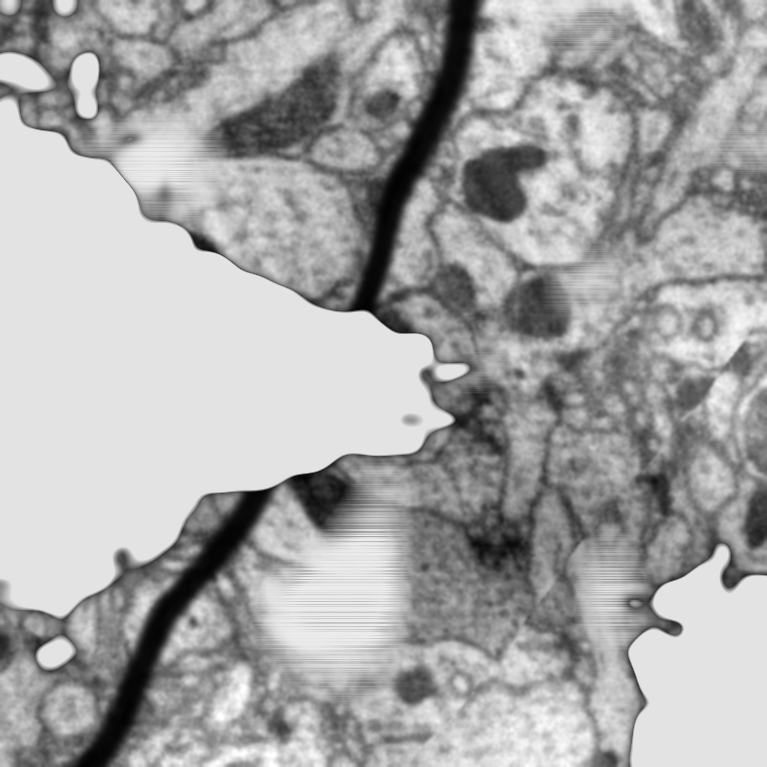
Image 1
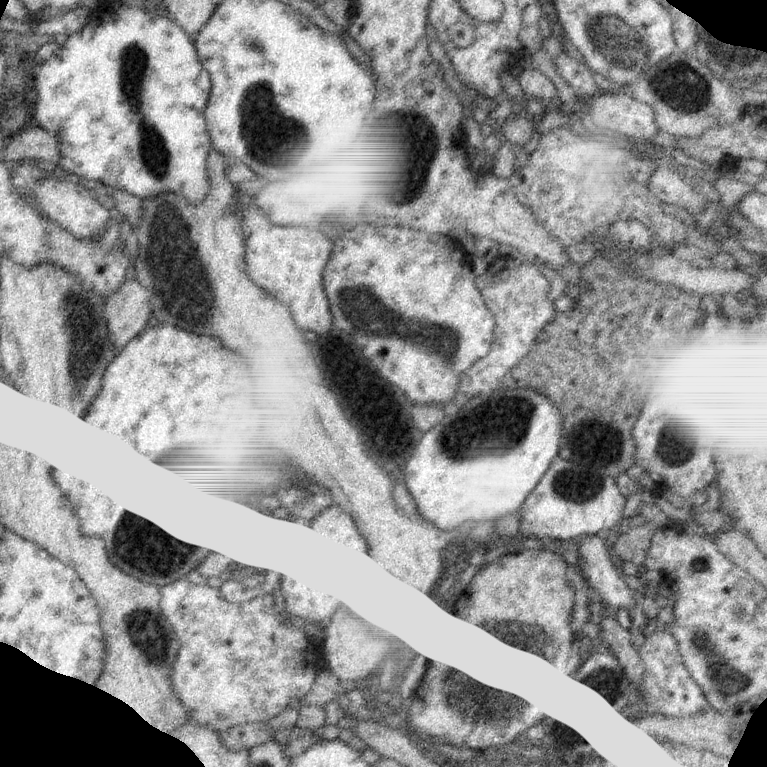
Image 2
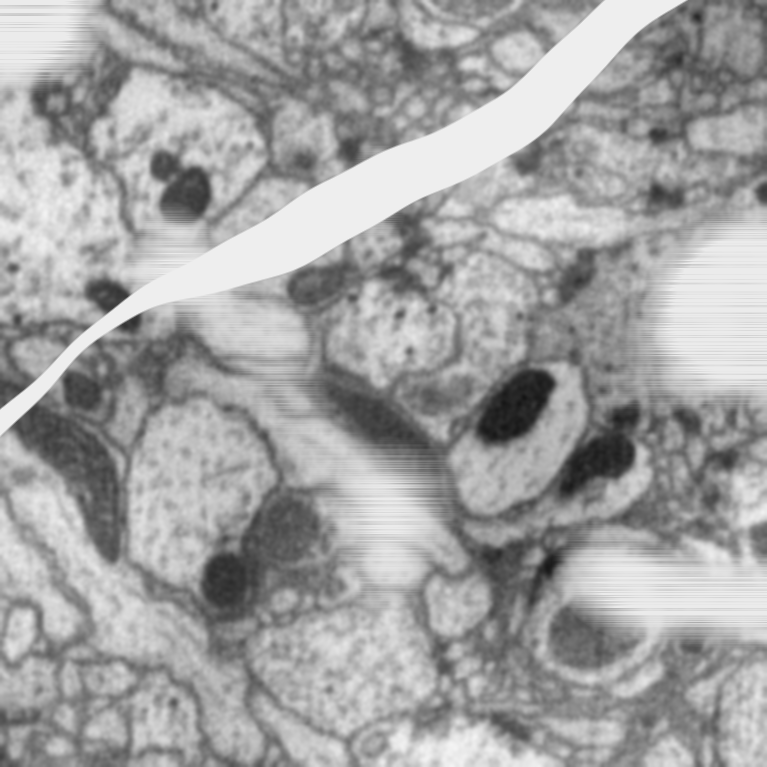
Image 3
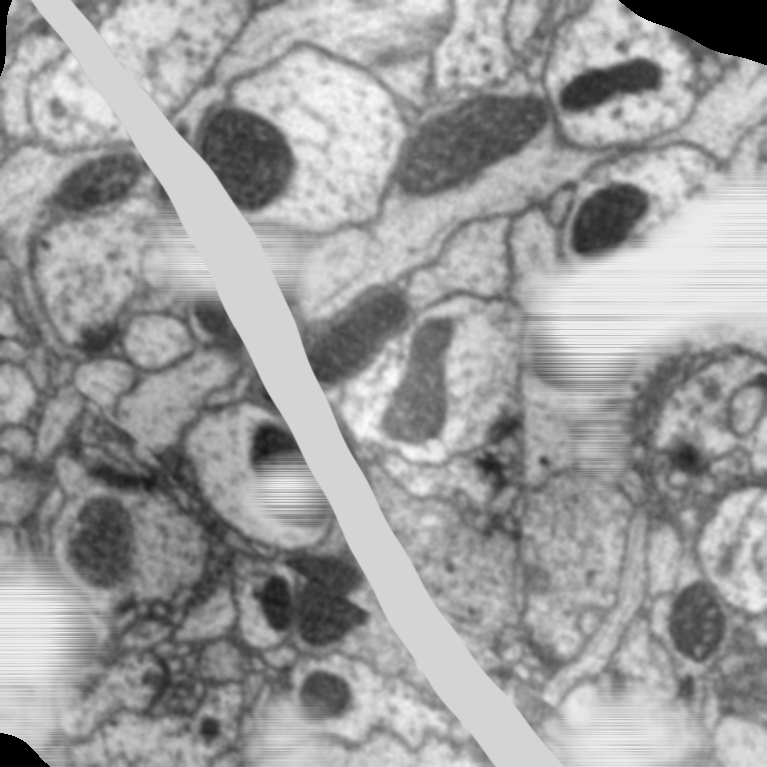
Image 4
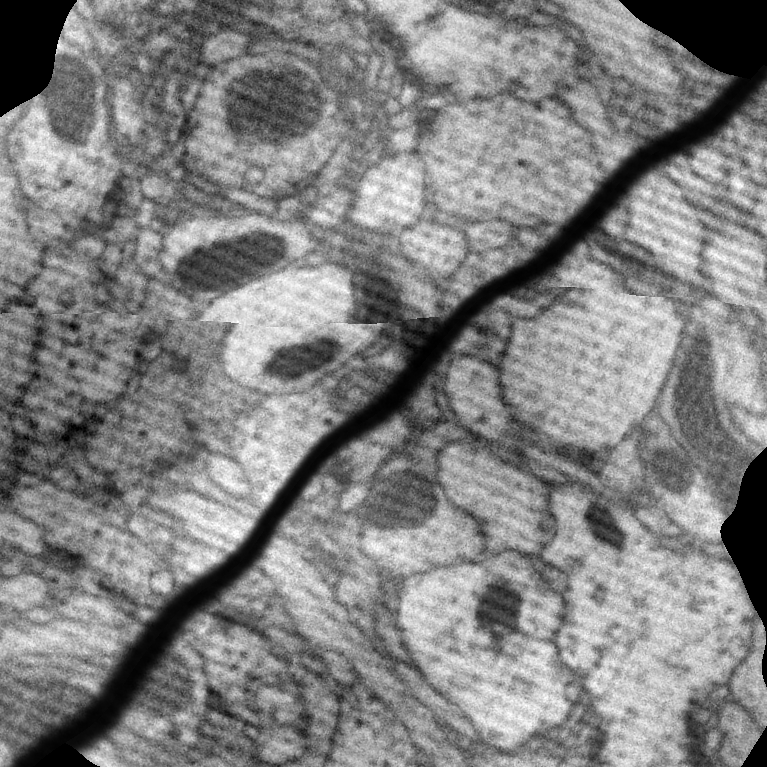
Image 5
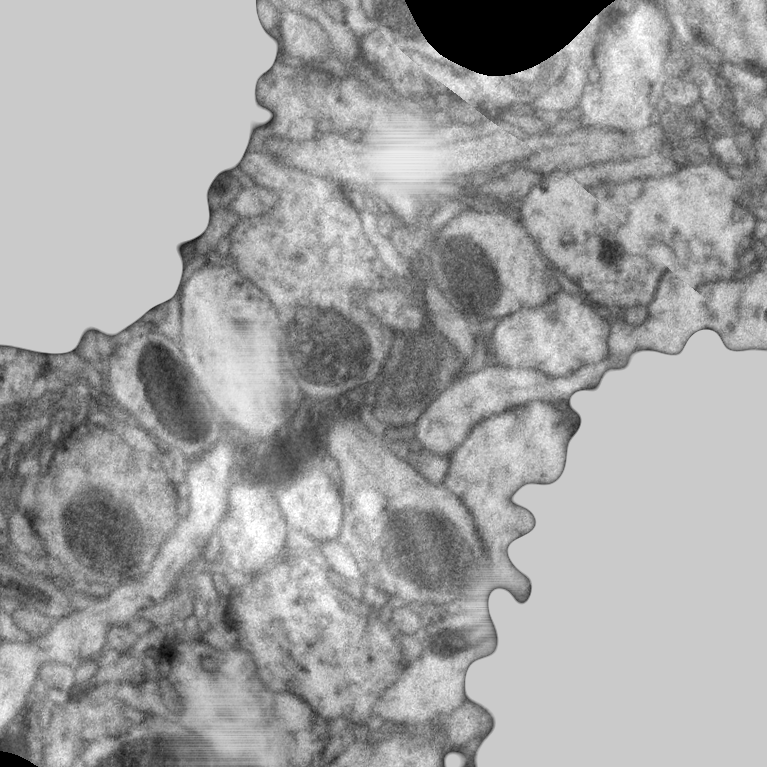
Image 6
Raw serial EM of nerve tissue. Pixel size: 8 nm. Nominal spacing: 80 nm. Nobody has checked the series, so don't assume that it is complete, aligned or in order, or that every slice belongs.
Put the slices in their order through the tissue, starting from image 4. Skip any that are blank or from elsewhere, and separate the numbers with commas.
4, 2, 1, 3, 5, 6

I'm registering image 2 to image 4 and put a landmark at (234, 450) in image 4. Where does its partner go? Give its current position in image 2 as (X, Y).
(450, 487)

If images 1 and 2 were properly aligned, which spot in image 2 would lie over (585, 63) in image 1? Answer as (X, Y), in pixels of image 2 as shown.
(199, 2)

